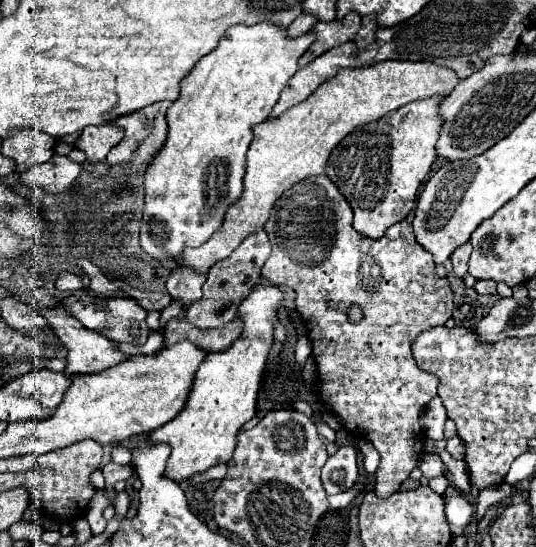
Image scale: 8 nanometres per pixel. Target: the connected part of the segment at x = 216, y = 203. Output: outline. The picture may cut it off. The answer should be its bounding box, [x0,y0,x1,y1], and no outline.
[141,23,315,267]

